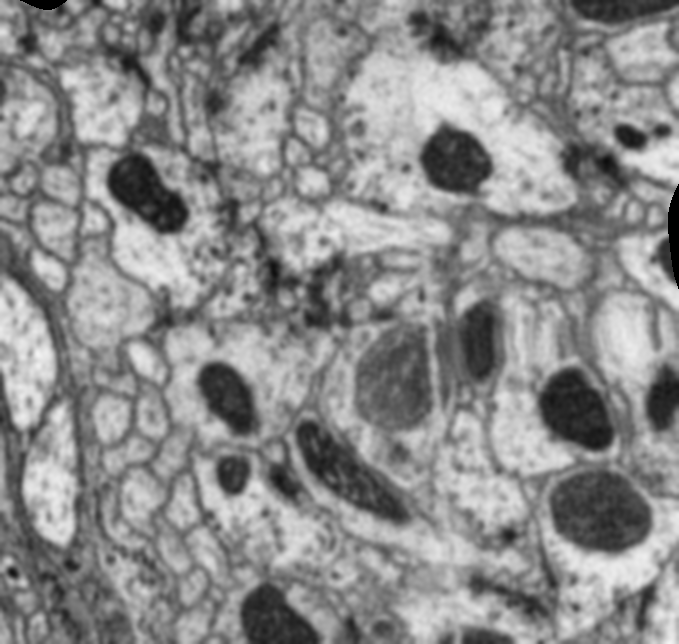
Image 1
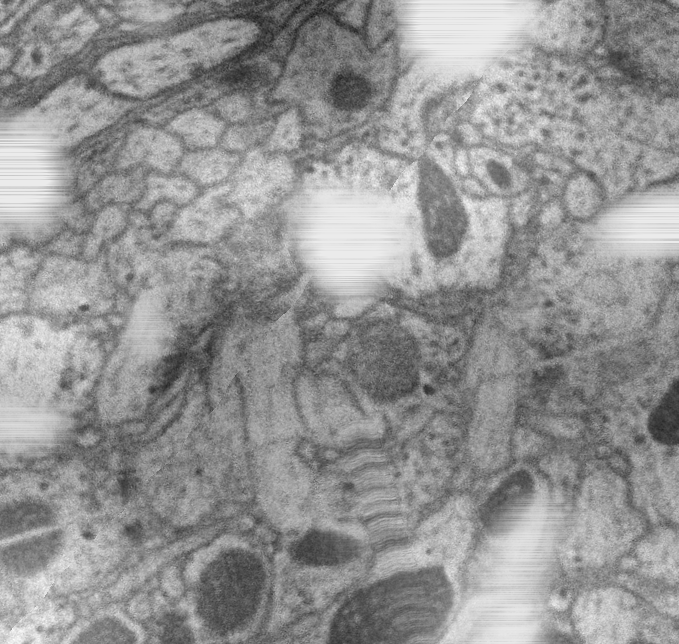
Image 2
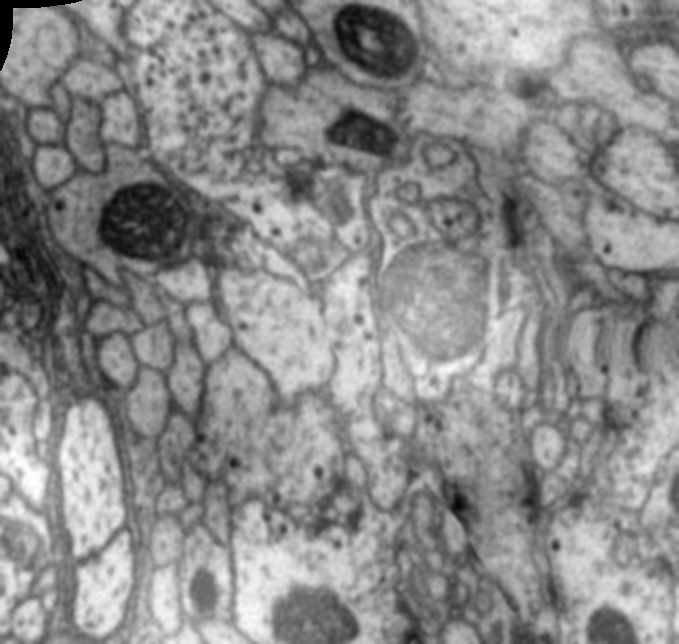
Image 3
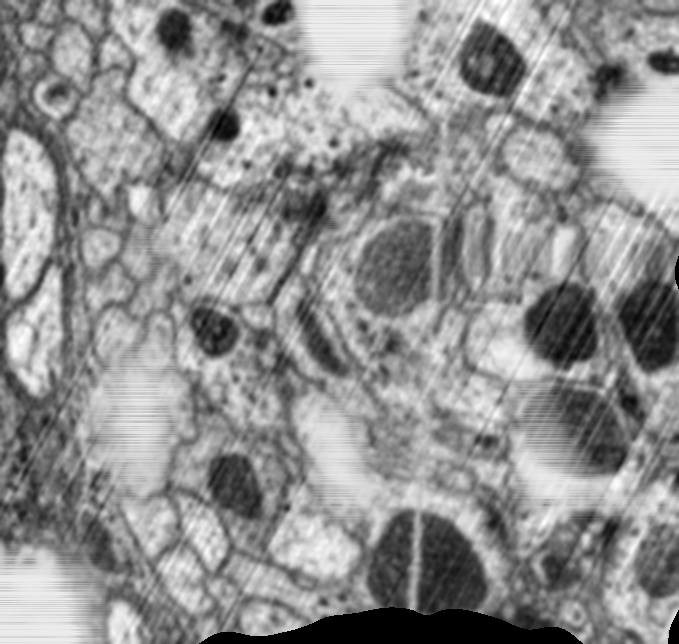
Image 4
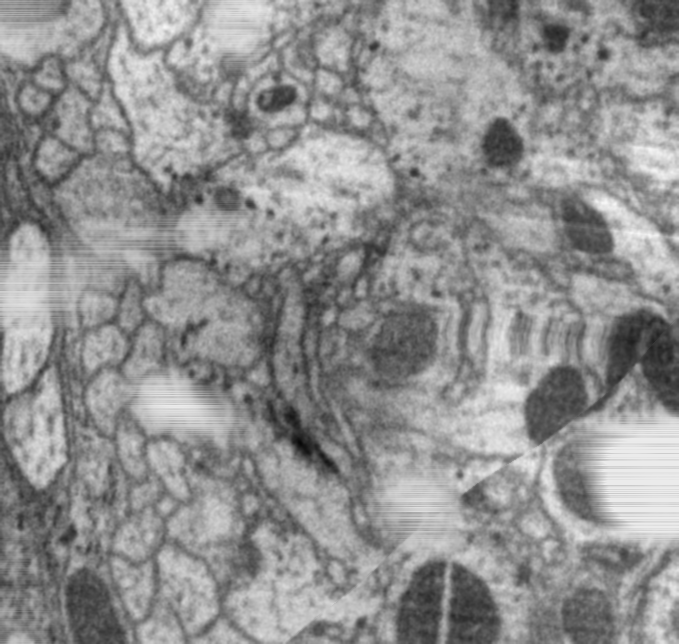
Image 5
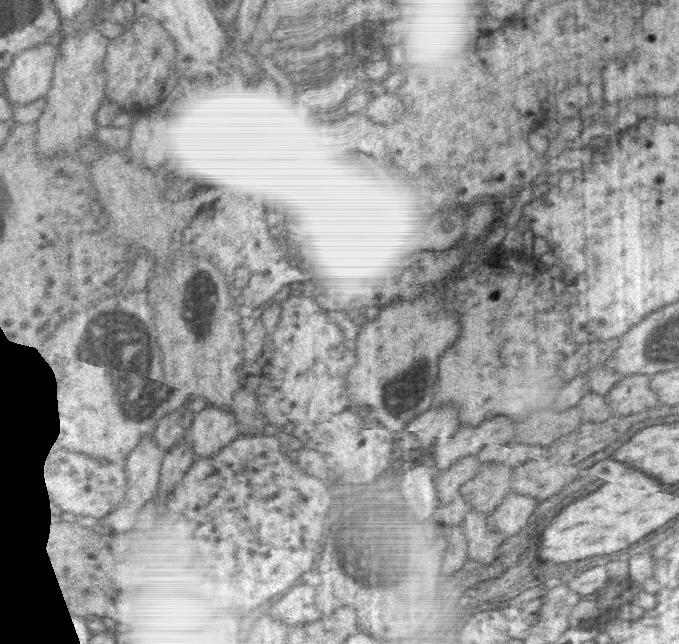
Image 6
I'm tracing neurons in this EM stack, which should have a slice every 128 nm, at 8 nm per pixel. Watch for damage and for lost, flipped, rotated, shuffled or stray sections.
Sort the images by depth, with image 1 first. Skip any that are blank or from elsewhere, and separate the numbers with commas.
1, 4, 5, 2, 6, 3

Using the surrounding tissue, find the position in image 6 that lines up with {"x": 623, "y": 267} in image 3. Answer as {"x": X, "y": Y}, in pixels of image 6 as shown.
{"x": 226, "y": 52}

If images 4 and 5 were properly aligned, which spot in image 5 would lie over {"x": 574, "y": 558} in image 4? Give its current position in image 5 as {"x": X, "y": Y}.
{"x": 604, "y": 612}

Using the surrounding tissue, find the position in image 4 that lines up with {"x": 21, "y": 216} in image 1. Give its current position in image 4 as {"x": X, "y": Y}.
{"x": 51, "y": 50}

